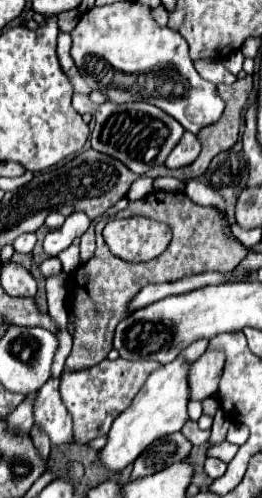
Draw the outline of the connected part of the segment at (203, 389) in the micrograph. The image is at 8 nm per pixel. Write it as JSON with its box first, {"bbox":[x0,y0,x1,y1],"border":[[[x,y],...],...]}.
{"bbox":[189,351,225,401],"border":[[[205,351],[191,365],[191,373],[189,373],[191,399],[203,401],[205,397],[211,397],[217,391],[217,383],[221,379],[223,363],[225,363],[223,351]]]}

